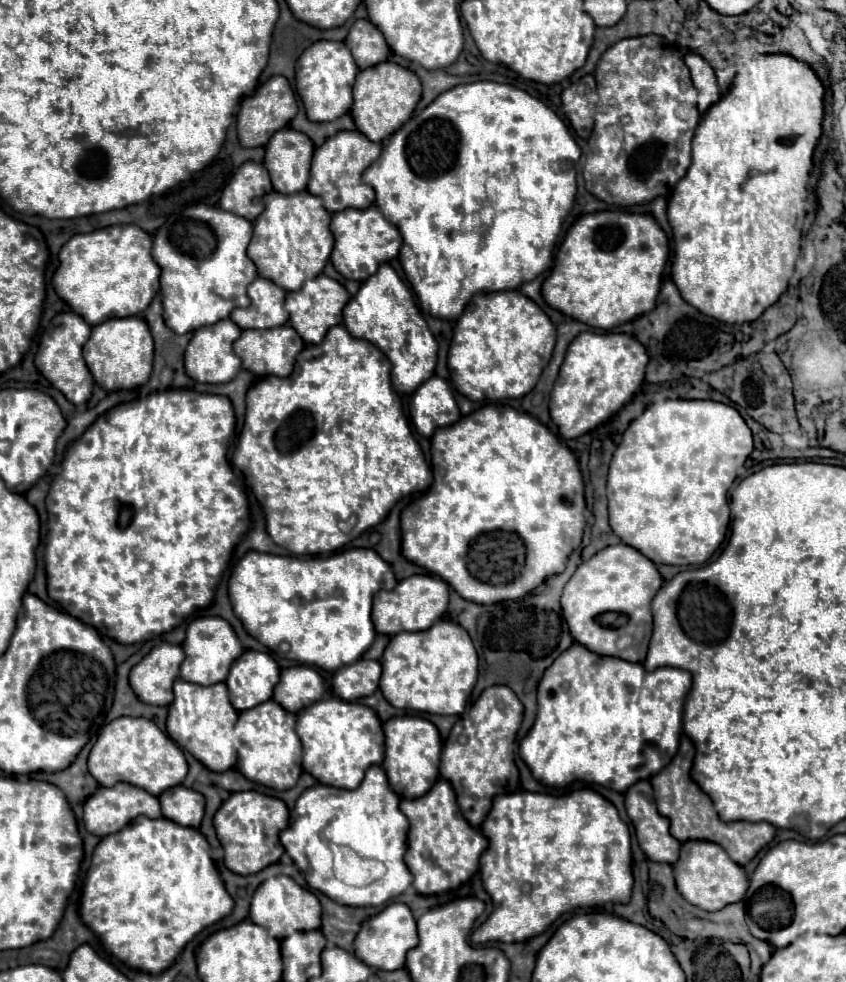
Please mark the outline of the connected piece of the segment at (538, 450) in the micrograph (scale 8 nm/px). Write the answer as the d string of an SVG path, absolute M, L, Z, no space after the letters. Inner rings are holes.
M486 404L460 418L458 424L434 432L432 472L434 484L414 500L412 506L402 510L402 556L408 562L446 580L464 600L476 604L518 600L540 586L548 576L564 572L570 552L582 542L586 524L584 482L580 496L580 468L576 456L562 446L542 422L504 404Z

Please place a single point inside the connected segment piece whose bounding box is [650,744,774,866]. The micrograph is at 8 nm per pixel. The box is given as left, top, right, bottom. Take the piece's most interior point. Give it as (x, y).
(691, 814)

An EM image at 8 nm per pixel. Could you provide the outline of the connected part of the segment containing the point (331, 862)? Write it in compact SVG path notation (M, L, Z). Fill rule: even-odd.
M370 766L356 790L340 790L324 784L304 790L280 840L310 888L344 906L380 906L412 884L412 876L404 864L410 824L398 804L400 798L390 792L382 768Z

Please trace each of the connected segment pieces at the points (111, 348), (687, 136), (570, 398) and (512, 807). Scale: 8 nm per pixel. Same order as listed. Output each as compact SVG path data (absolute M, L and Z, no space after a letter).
M132 316L126 320L106 320L100 326L92 328L92 336L84 348L84 360L100 388L106 392L114 390L132 390L148 382L152 372L154 342L144 318Z
M650 34L638 38L624 38L602 54L594 72L600 102L596 106L594 130L588 138L590 150L582 172L588 192L598 200L616 206L648 204L658 196L668 198L676 182L684 178L692 156L690 144L694 138L694 130L700 122L698 92L694 88L694 82L690 80L690 70L684 62L684 52L686 50L678 50L666 38Z
M578 334L568 346L550 398L550 416L560 434L578 438L614 416L640 390L646 364L646 348L628 334Z
M590 788L564 796L538 792L496 796L480 830L490 842L480 872L494 912L472 932L474 944L524 942L572 908L630 902L634 876L628 826L616 806Z

